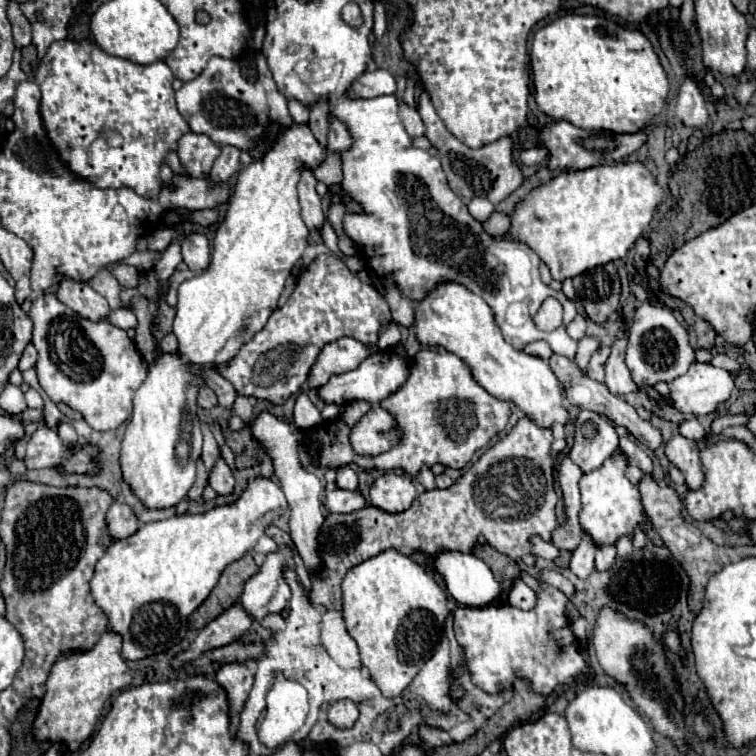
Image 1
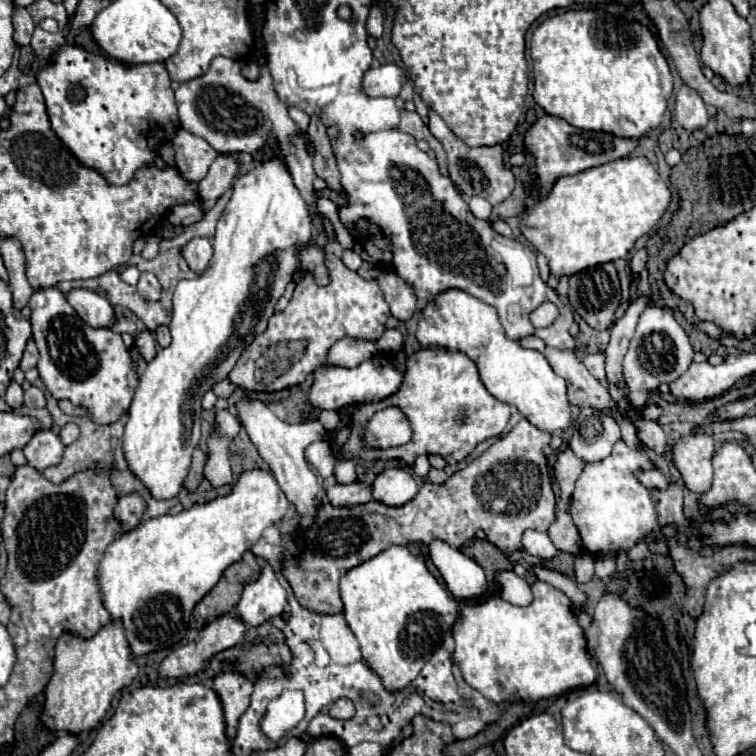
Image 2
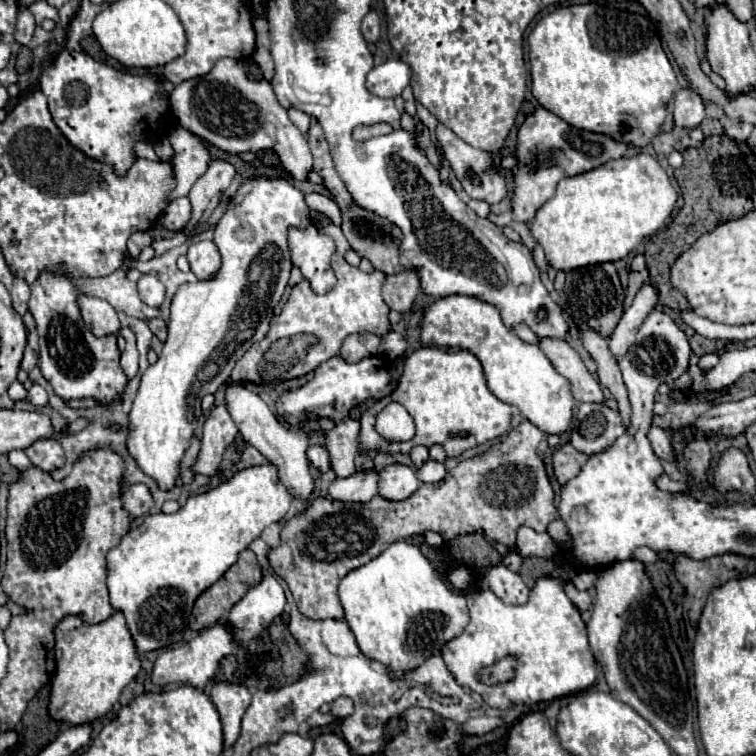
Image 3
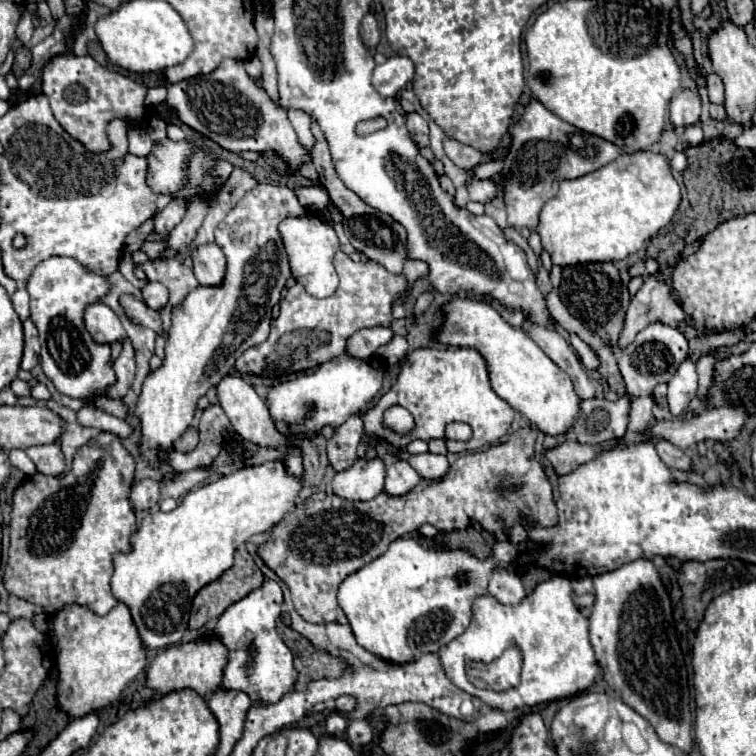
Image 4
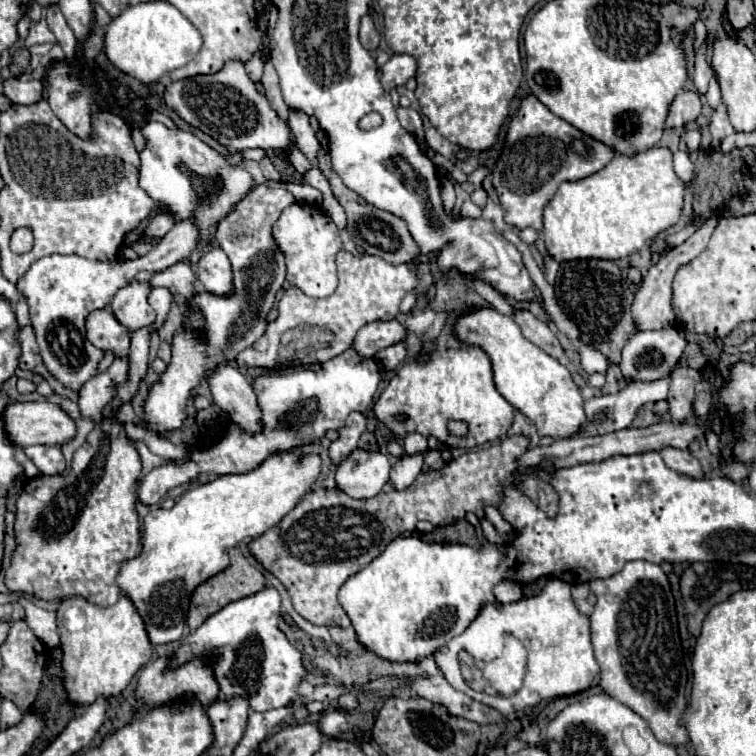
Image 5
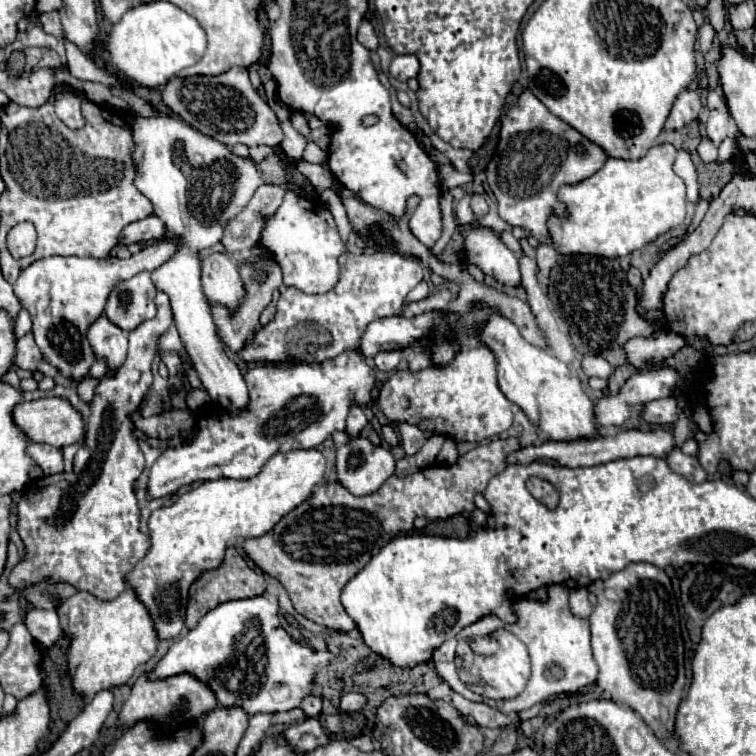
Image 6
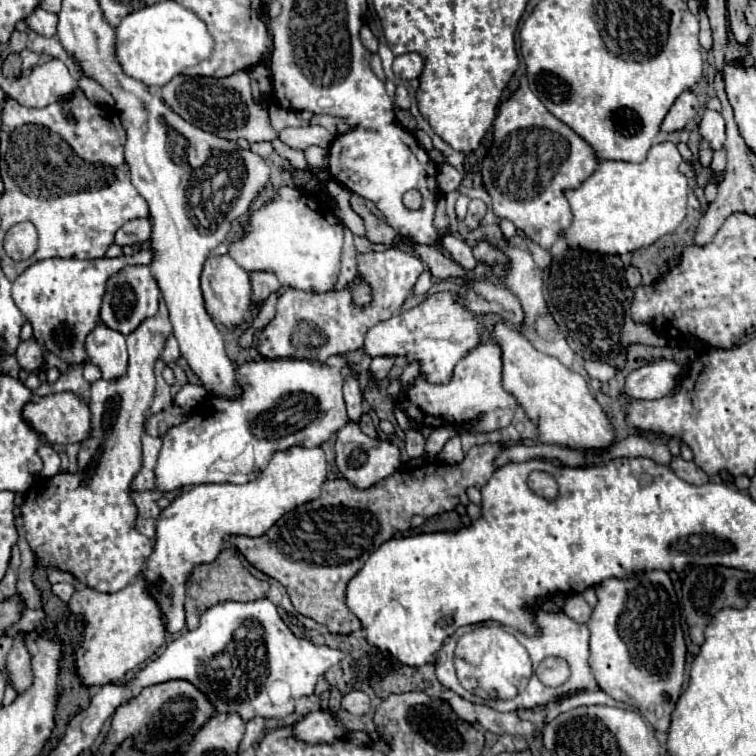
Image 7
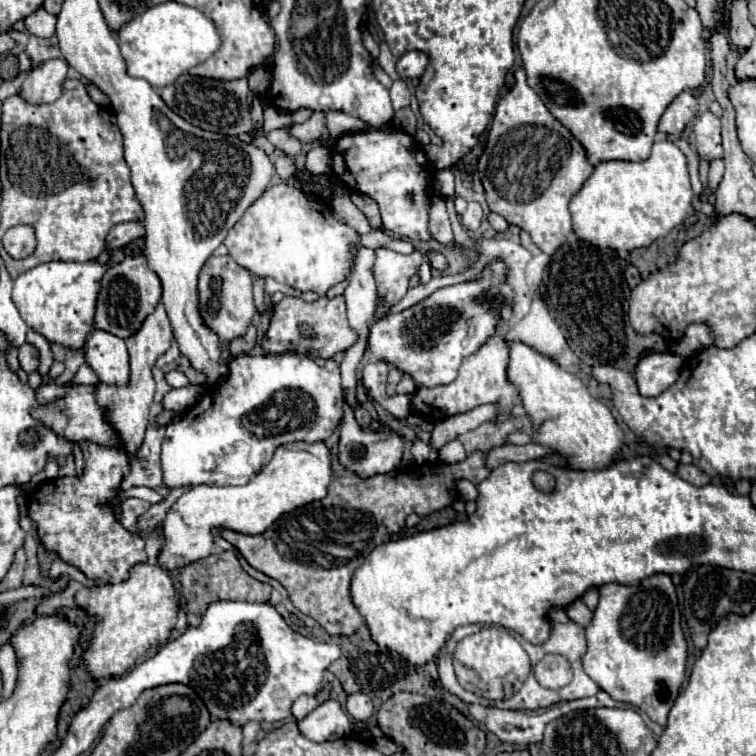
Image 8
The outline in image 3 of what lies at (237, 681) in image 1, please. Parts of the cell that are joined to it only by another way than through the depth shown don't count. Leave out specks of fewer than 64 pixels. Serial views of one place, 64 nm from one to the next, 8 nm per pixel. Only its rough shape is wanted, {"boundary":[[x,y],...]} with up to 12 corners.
{"boundary":[[216,682],[210,688],[224,750],[240,734],[250,706],[244,684]]}

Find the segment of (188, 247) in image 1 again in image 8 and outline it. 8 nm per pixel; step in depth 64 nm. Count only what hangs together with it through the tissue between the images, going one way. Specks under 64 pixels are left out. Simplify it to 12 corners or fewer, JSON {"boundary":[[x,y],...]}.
{"boundary":[[230,256],[198,278],[202,322],[220,342],[244,336],[256,314],[252,274]]}

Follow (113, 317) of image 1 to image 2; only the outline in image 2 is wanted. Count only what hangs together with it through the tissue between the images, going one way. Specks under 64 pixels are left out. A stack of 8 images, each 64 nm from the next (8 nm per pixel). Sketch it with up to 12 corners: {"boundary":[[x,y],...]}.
{"boundary":[[116,318],[114,332],[126,332],[136,338],[136,324],[132,320]]}

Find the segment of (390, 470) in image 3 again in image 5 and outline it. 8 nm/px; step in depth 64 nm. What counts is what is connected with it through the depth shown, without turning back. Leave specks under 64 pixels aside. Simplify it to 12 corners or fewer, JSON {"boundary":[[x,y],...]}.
{"boundary":[[424,452],[402,456],[392,466],[390,482],[408,488],[422,472]]}

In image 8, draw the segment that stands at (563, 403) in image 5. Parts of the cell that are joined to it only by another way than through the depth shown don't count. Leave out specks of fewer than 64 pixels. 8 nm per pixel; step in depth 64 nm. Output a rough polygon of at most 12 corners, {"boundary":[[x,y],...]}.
{"boundary":[[510,342],[534,440],[574,470],[616,460],[624,432],[576,374]]}

